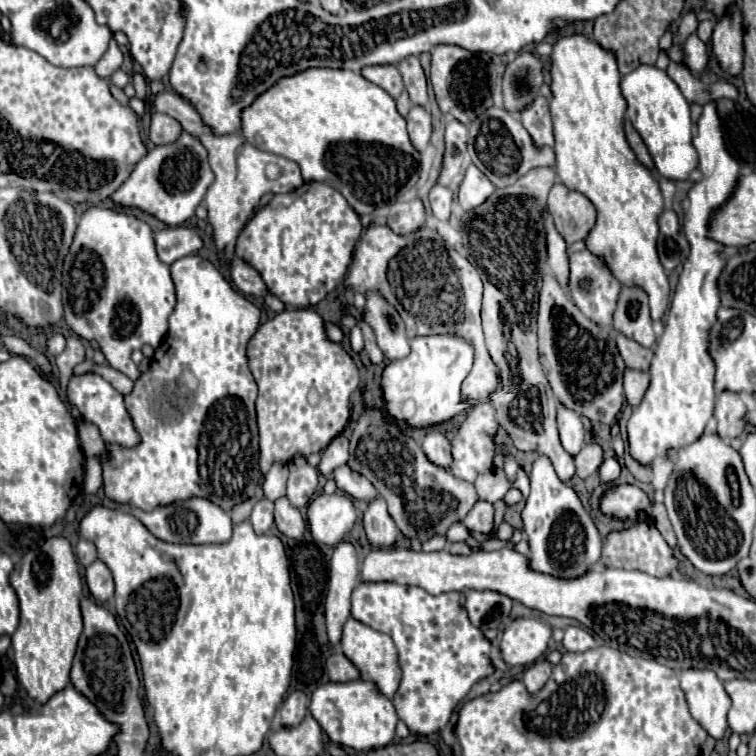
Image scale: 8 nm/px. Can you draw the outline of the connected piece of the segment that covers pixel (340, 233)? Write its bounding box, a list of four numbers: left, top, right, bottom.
[235,183,361,307]

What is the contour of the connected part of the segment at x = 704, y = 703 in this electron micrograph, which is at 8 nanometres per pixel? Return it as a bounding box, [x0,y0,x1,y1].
[681,669,731,739]

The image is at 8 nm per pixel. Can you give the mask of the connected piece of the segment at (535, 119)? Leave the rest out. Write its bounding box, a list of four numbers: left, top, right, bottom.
[519,97,553,145]

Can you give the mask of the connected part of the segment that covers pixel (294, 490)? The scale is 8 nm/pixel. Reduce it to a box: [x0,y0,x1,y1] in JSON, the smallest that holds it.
[287,455,319,509]

